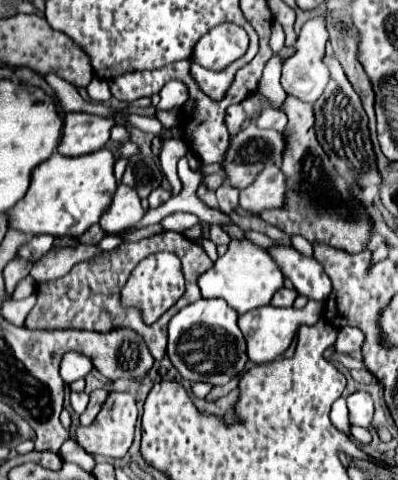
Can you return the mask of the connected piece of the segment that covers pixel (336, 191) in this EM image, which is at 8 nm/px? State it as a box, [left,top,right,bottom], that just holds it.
[260,96,372,254]

